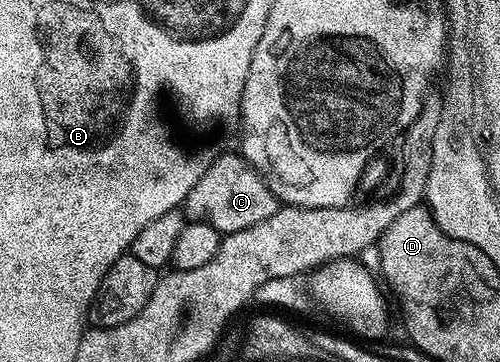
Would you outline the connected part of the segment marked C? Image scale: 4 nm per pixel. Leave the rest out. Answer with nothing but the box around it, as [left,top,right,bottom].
[184,150,280,234]

